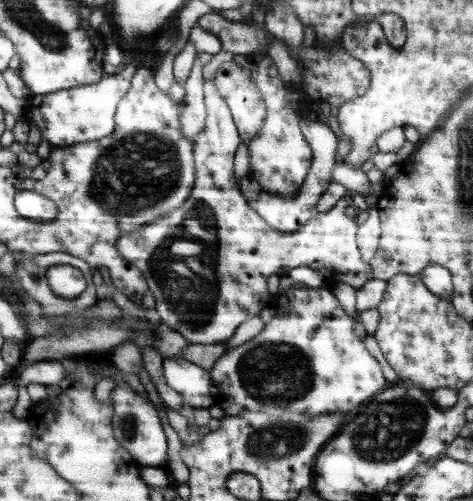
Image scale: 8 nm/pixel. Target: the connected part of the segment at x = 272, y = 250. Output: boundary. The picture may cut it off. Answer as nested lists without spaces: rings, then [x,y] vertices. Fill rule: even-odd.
[[[213,80],[205,81],[203,93],[208,125],[206,131],[197,134],[193,139],[196,183],[187,202],[167,217],[161,217],[155,223],[145,225],[139,230],[125,232],[121,239],[117,240],[116,248],[119,253],[135,267],[140,268],[145,280],[148,280],[148,289],[155,297],[155,309],[161,322],[179,330],[191,344],[217,344],[227,342],[245,319],[255,317],[257,313],[261,313],[263,307],[274,303],[268,291],[269,275],[277,274],[283,277],[289,270],[305,265],[325,277],[330,284],[347,283],[358,290],[371,281],[369,275],[372,267],[363,262],[357,245],[359,225],[356,217],[345,214],[345,209],[350,206],[345,197],[331,210],[319,212],[299,231],[291,234],[282,234],[273,229],[253,210],[249,200],[240,190],[233,172],[233,159],[237,147],[241,145],[240,132]]]

